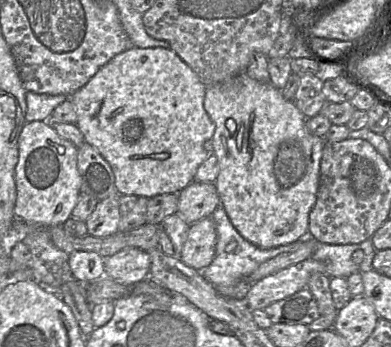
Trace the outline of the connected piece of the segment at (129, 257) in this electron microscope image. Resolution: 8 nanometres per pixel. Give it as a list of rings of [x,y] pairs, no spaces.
[[[125,248],[104,258],[105,276],[126,286],[133,286],[146,279],[150,265],[149,253],[139,248]]]

